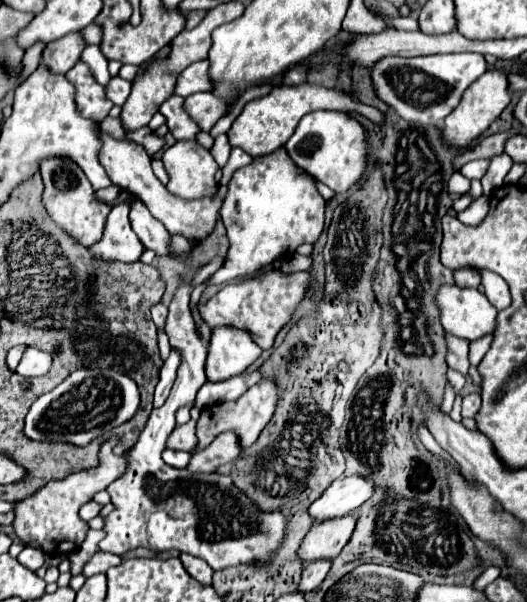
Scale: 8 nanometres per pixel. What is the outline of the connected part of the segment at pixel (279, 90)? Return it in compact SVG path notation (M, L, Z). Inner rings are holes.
M302 83L296 87L274 87L270 91L270 95L248 101L242 109L242 113L234 119L230 131L228 131L228 139L231 147L240 147L244 149L248 155L253 158L258 155L268 155L272 151L276 151L278 147L282 147L294 133L296 125L300 123L300 119L306 113L318 111L318 109L334 109L334 111L355 111L376 124L382 124L384 121L384 113L376 107L354 101L352 97L342 95L336 87L334 89L326 89L322 85L312 85L312 83Z

